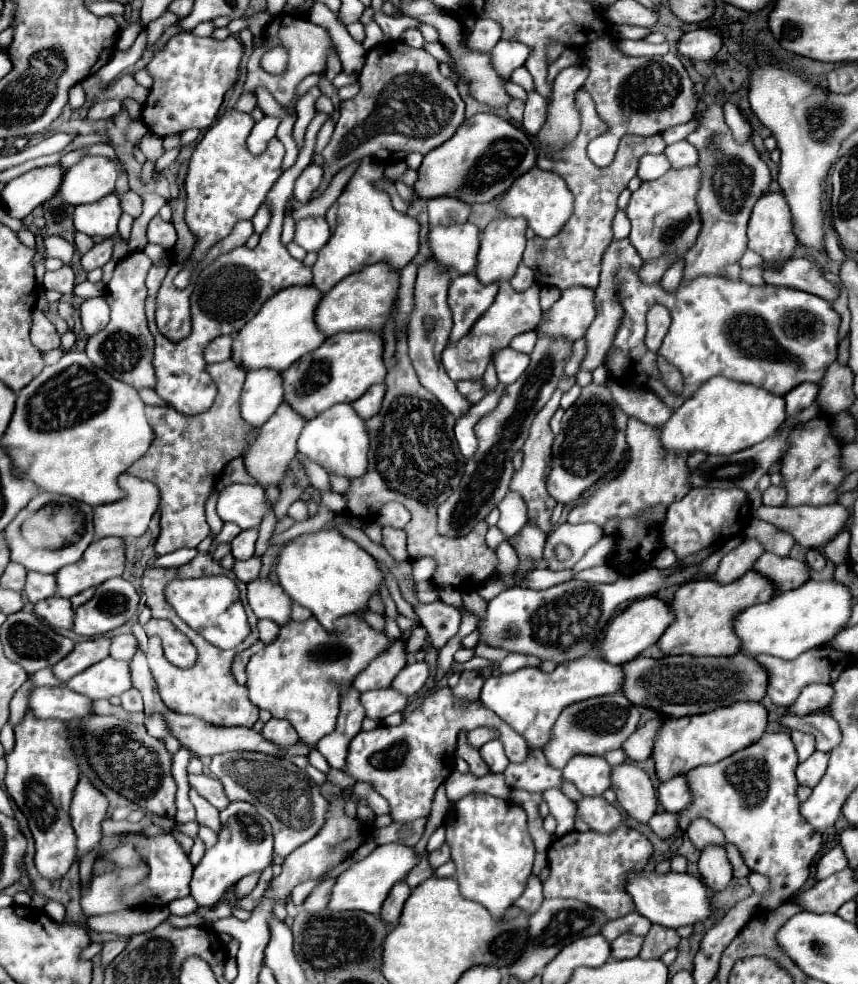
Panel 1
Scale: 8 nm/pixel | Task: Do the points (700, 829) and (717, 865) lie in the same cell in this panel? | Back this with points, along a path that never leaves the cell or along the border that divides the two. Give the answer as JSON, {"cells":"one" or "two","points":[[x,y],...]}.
{"cells":"two","points":[[702,851],[707,846],[710,845],[724,847]]}

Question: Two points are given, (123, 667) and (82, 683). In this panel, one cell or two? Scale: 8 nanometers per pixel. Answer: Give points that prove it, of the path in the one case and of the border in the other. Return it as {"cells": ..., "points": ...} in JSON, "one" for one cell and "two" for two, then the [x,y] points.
{"cells":"one","points":[[93,675]]}

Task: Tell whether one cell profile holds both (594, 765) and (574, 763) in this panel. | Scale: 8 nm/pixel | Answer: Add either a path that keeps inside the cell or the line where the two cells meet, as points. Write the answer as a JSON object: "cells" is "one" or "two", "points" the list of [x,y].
{"cells":"one","points":[[584,766]]}

